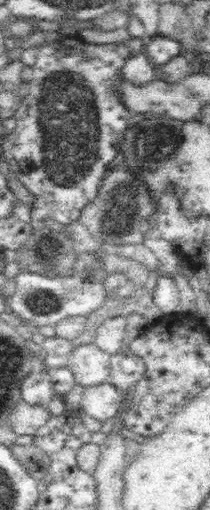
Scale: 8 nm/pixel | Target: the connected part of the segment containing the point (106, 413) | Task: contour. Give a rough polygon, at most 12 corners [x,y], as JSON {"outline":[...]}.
{"outline":[[109,382],[84,388],[80,409],[100,422],[123,395]]}

